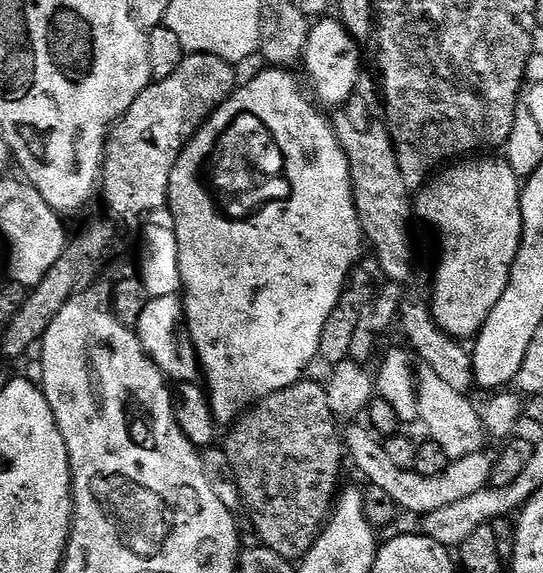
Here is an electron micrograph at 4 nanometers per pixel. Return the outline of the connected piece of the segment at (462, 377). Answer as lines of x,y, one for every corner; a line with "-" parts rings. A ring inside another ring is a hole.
431,291
408,292
401,295
400,315
398,317
398,326
408,342
407,347
413,351
415,357
425,363
424,366
429,368
447,383
451,389
466,394
473,389
475,380
473,378
472,356
469,349
464,348
461,341
455,337
448,336
437,326
437,322
432,314
432,294

